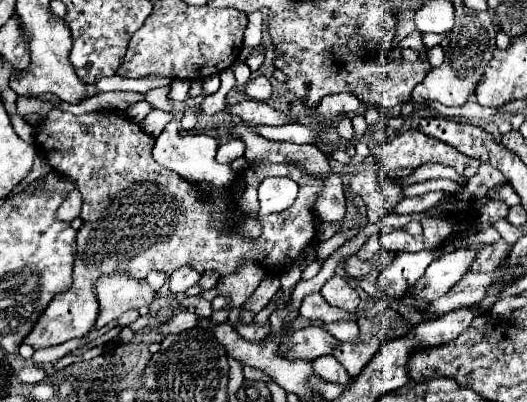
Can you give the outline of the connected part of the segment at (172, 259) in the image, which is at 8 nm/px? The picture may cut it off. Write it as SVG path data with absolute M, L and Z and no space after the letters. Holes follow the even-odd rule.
M62 109L50 111L38 125L36 125L36 151L42 153L60 177L70 179L76 183L76 189L82 193L82 211L80 219L84 221L78 231L78 255L74 261L74 283L68 291L56 295L52 303L46 307L44 315L40 317L40 323L32 329L32 335L28 335L26 343L34 349L58 345L68 339L76 339L86 335L96 319L98 319L98 297L94 291L94 283L102 275L118 275L124 273L132 279L144 279L150 271L164 271L166 275L172 275L180 267L190 267L198 271L200 275L206 271L216 271L220 277L226 277L230 273L236 273L246 261L252 261L260 265L268 275L280 277L284 275L290 265L310 247L316 243L318 237L318 219L316 219L316 199L324 189L324 179L304 173L294 163L268 163L258 161L248 165L242 173L238 173L240 181L238 187L230 185L226 187L228 193L228 209L230 223L222 229L210 227L210 217L216 211L216 203L210 199L212 193L204 193L198 189L196 183L188 183L178 173L164 169L160 163L152 159L152 143L154 137L148 135L138 123L134 123L124 111L90 111L84 115L70 115ZM272 175L284 175L298 183L300 191L292 207L288 207L282 213L272 215L260 215L258 213L258 185L264 177ZM254 217L262 225L260 237L248 237L242 229L244 219Z

